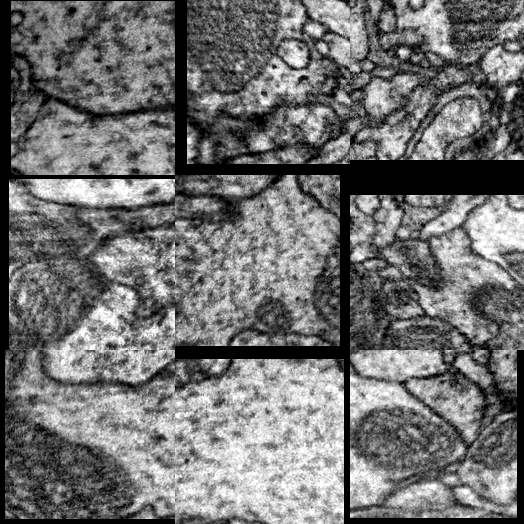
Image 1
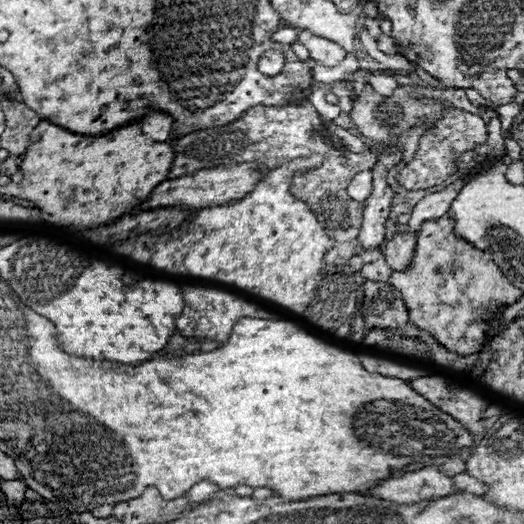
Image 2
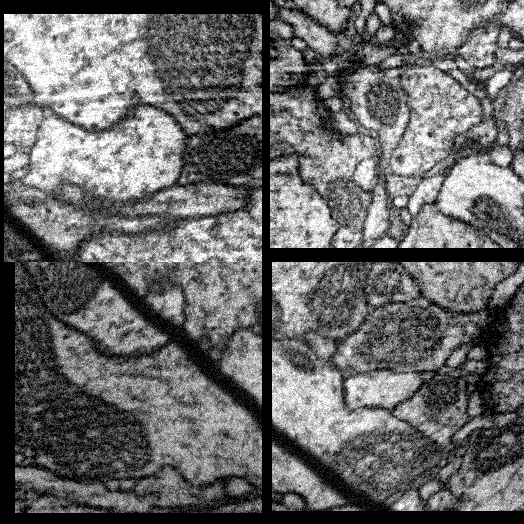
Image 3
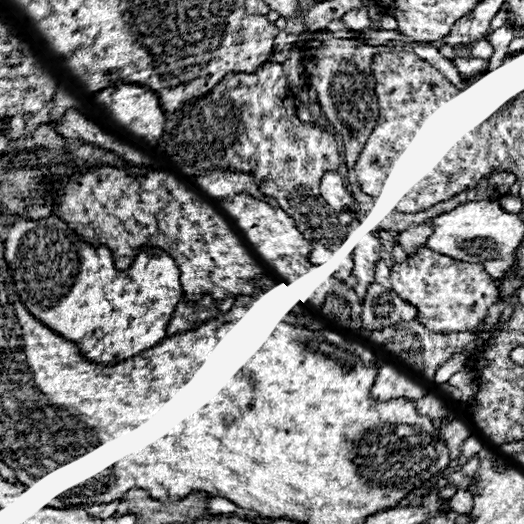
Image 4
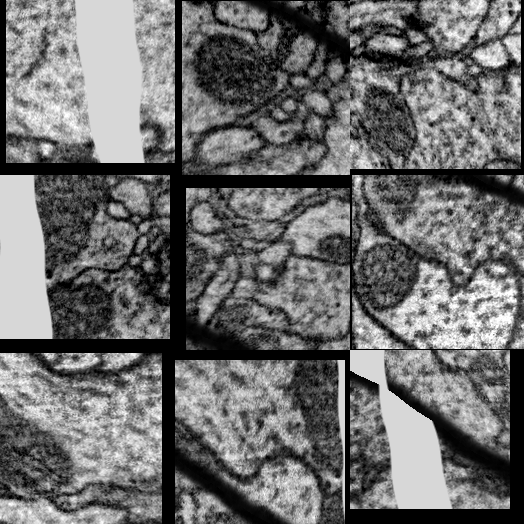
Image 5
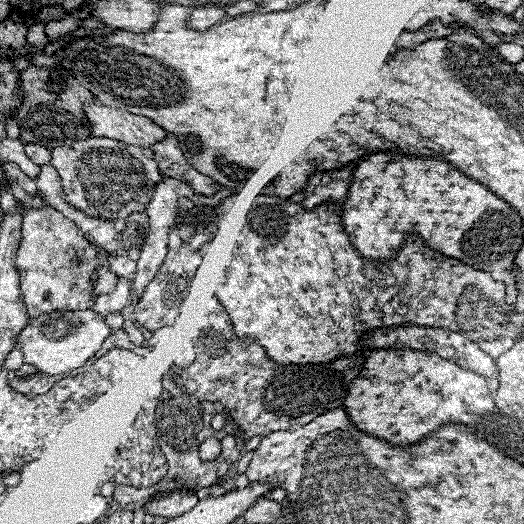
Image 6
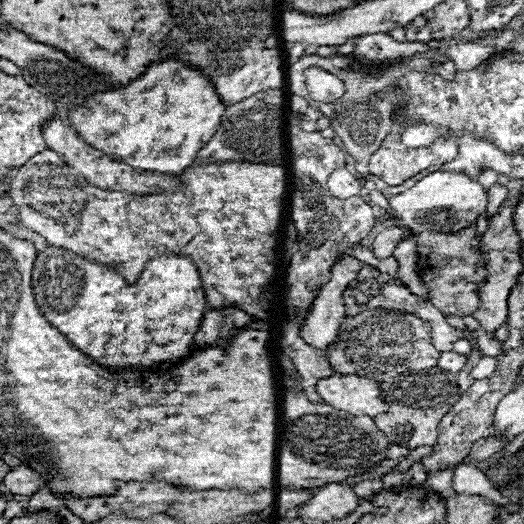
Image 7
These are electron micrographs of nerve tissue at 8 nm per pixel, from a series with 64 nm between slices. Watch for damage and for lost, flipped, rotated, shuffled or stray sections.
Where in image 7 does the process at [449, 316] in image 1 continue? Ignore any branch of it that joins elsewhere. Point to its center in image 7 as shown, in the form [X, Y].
[450, 265]

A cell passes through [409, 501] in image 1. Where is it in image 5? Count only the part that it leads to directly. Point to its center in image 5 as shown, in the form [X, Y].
[223, 146]

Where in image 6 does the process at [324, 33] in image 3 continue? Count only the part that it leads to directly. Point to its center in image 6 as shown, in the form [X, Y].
[263, 511]

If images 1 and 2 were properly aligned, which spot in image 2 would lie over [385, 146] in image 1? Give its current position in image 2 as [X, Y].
[379, 160]

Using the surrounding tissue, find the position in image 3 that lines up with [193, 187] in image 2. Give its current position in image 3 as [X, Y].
[198, 199]

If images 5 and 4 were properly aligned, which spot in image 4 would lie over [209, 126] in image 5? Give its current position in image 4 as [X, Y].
[363, 508]

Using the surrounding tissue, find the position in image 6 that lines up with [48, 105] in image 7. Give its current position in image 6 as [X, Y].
[511, 406]

